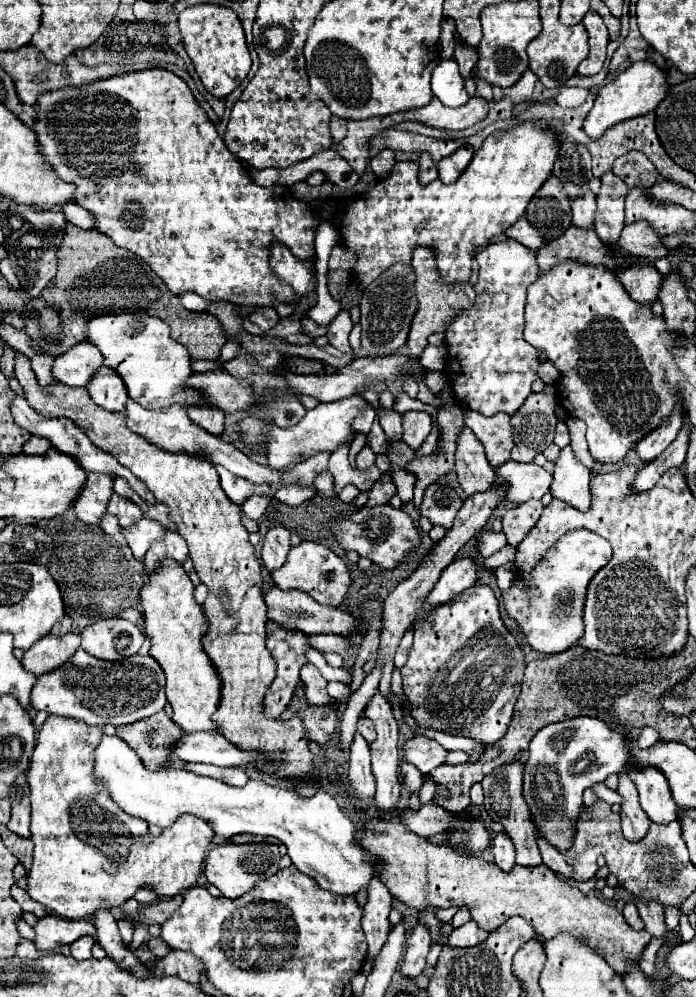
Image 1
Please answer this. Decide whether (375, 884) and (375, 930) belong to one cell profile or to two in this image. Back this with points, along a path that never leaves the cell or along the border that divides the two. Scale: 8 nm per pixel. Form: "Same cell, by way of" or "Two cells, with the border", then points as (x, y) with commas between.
Same cell, by way of (374, 907)

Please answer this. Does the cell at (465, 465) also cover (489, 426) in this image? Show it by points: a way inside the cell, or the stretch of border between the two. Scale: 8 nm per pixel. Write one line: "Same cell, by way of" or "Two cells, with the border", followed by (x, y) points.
Two cells, with the border (465, 426), (469, 427), (476, 436), (476, 439), (482, 443), (486, 459), (495, 470)

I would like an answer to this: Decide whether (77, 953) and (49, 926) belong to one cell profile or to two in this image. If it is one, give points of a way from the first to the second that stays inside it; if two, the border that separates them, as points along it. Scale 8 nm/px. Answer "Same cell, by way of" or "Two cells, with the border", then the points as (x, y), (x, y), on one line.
Two cells, with the border (70, 946), (72, 943), (74, 943), (75, 940), (78, 940), (80, 939), (80, 937), (83, 936), (90, 936), (95, 942)

